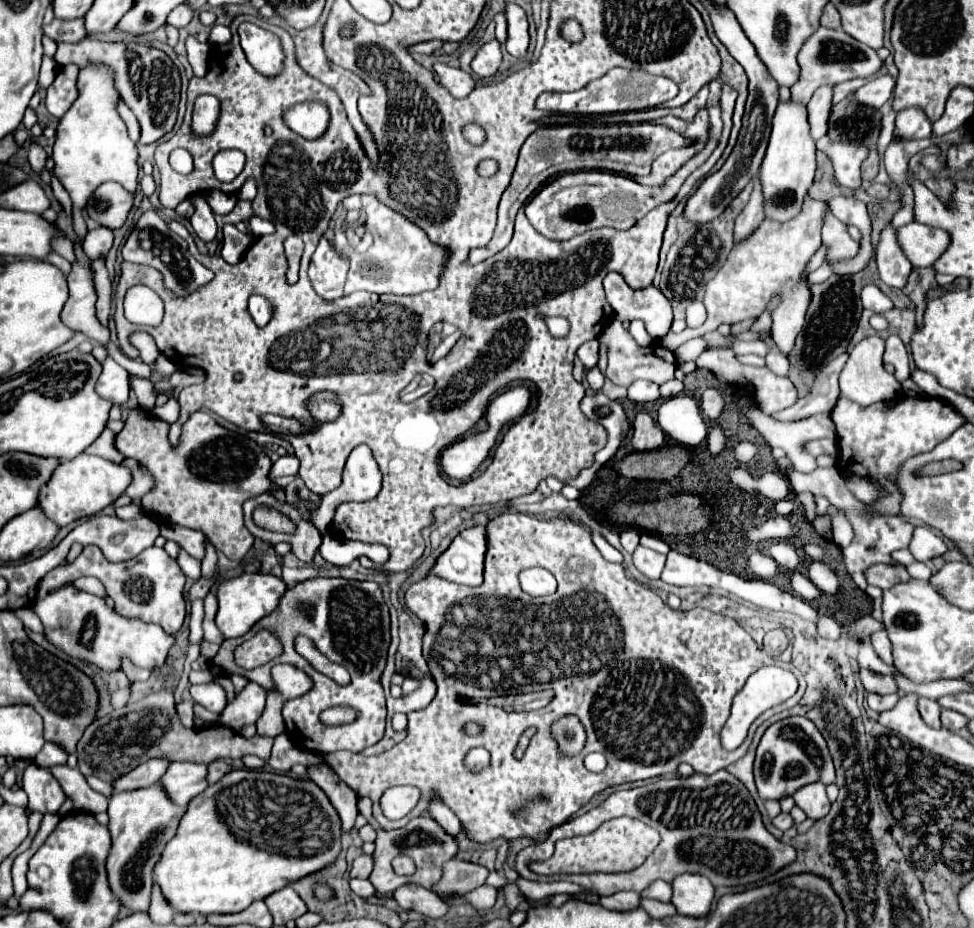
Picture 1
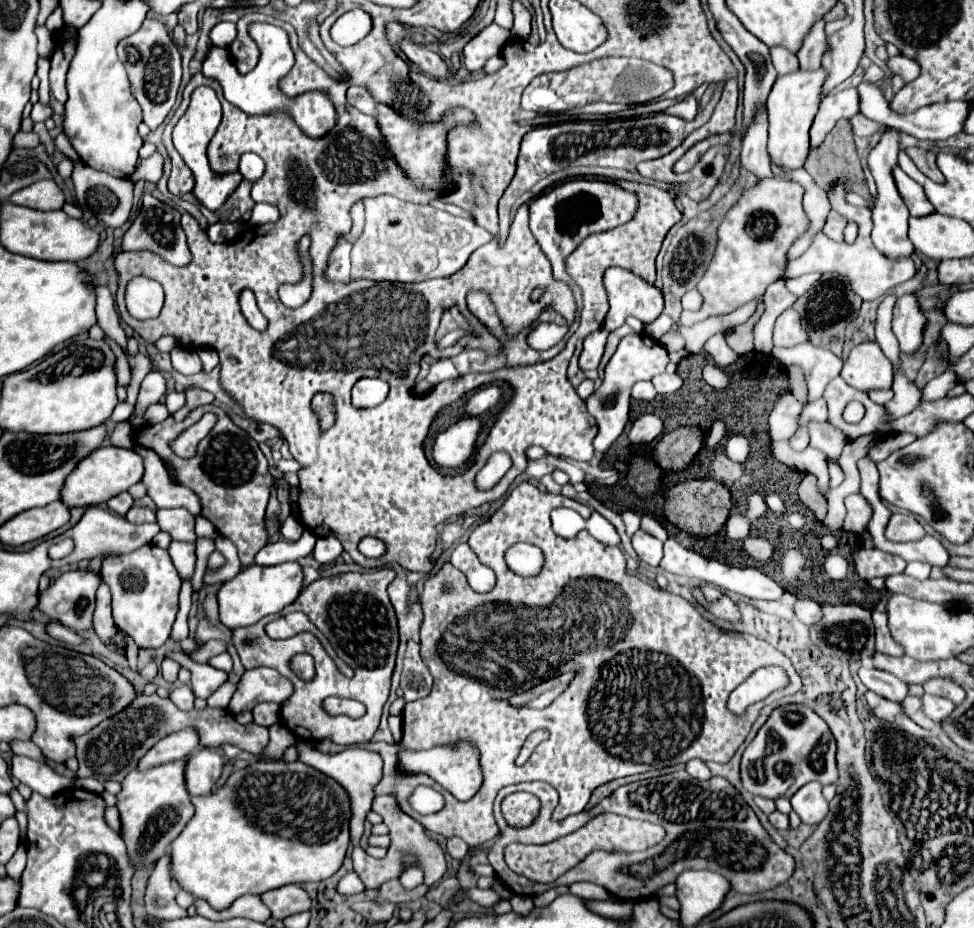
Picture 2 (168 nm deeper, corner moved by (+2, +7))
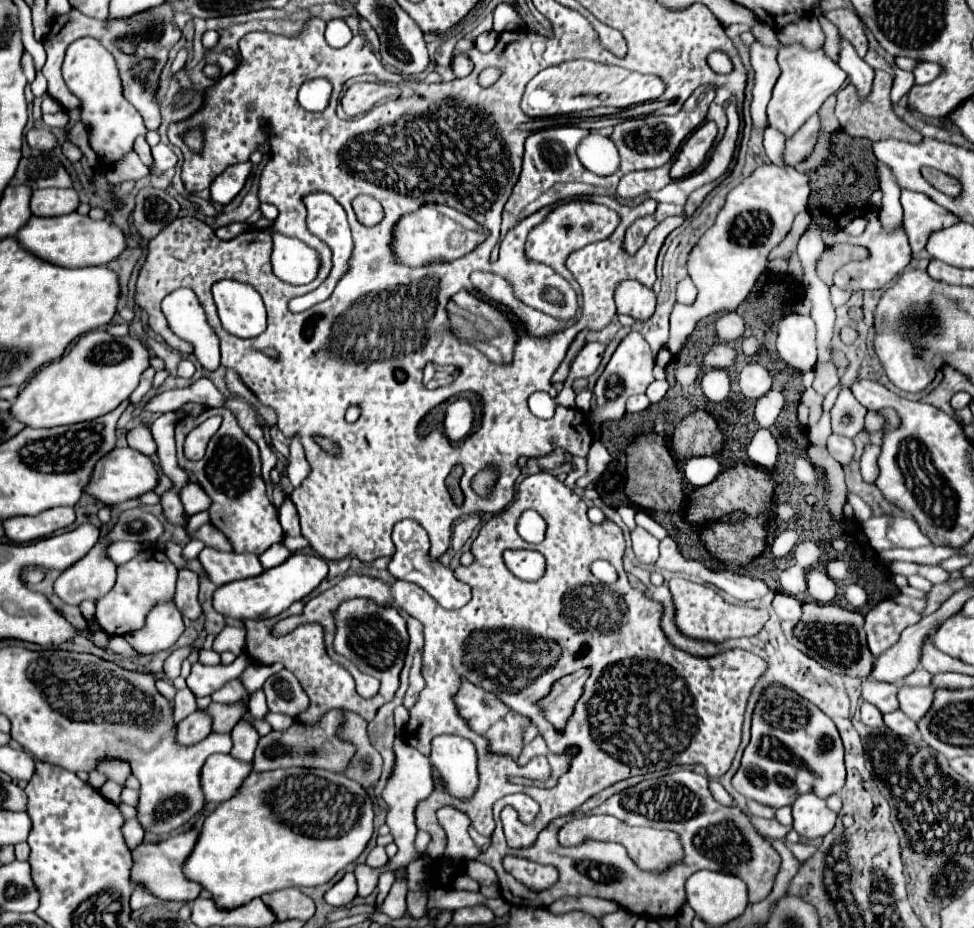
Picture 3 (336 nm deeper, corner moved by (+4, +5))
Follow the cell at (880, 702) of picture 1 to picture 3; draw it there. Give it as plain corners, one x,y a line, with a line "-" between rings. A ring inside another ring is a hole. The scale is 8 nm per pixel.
862,702
862,708
860,708
860,720
868,726
874,726
874,728
882,728
884,726
884,720
882,720
882,712
878,708
874,708
874,704
870,702

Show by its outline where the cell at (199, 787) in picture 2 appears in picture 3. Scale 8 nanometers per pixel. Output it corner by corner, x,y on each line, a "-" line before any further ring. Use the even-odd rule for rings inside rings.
212,754
202,766
200,774
206,802
220,804
226,798
234,796
234,790
238,788
238,784
242,784
242,778
246,778
246,774
250,772
252,764
240,762
230,754

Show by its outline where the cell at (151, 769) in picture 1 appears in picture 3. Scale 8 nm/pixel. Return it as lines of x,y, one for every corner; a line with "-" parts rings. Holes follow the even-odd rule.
196,710
188,718
176,724
176,742
180,746
192,746
210,734
210,716

